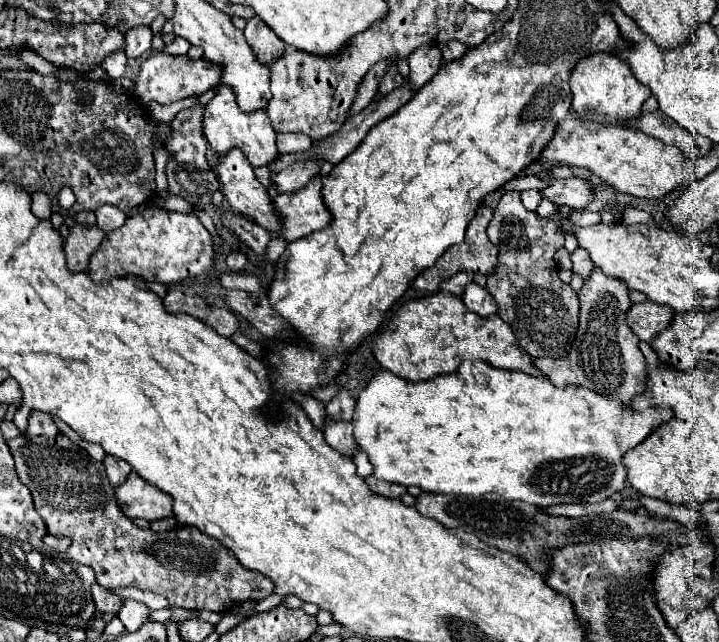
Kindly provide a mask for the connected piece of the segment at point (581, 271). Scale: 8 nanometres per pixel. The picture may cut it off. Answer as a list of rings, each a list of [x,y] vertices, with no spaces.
[[[574,250],[572,252],[572,256],[570,256],[570,260],[572,260],[572,272],[574,274],[578,274],[578,276],[582,276],[584,280],[590,276],[590,272],[592,272],[592,268],[594,268],[594,264],[590,262],[590,256],[584,252],[584,250]]]

